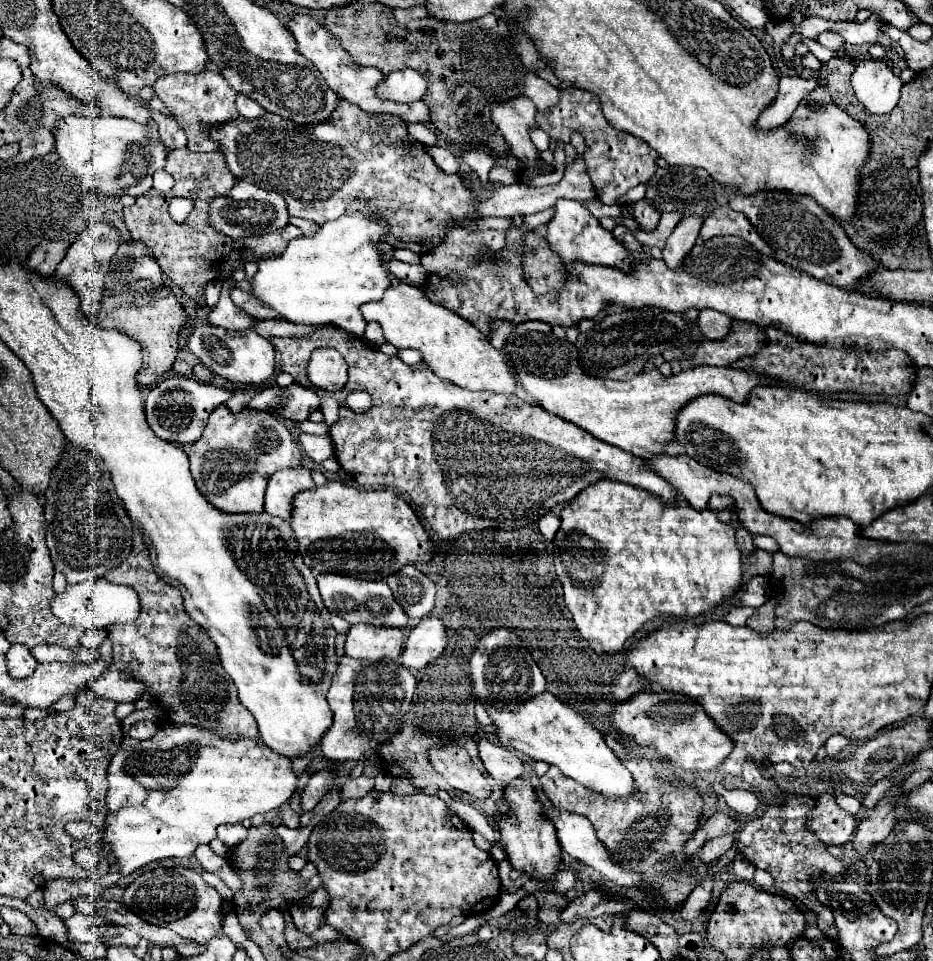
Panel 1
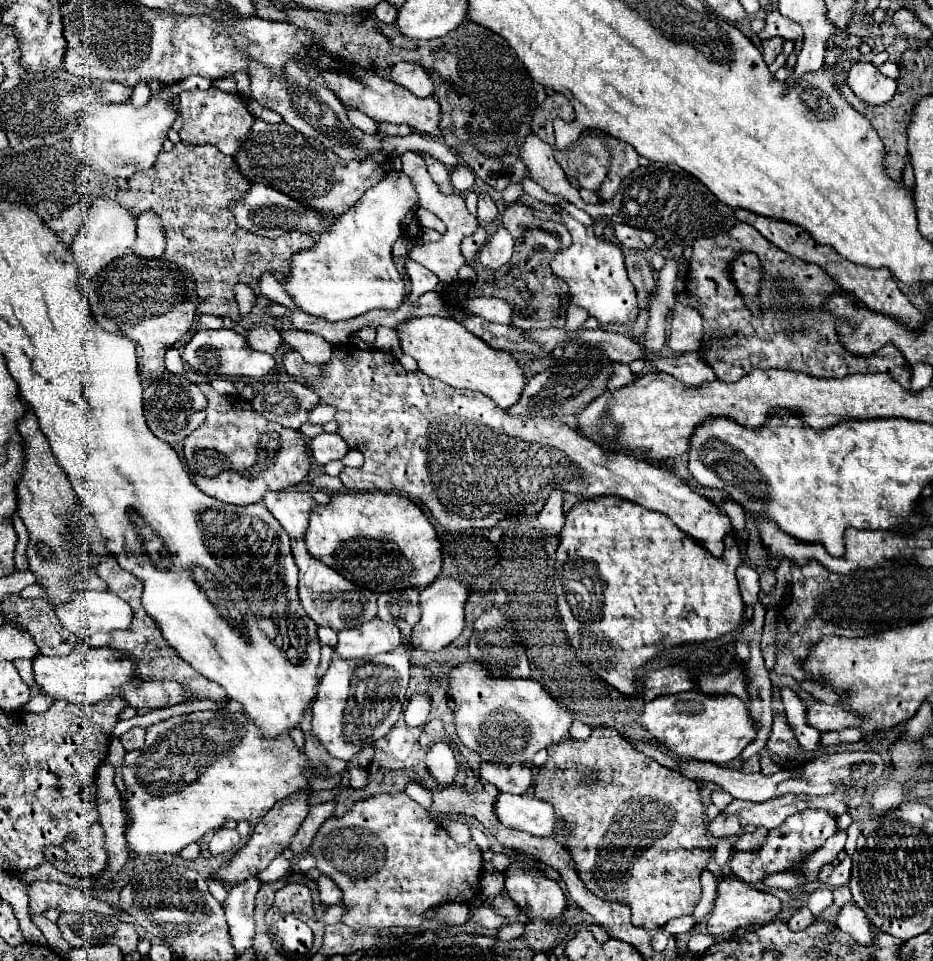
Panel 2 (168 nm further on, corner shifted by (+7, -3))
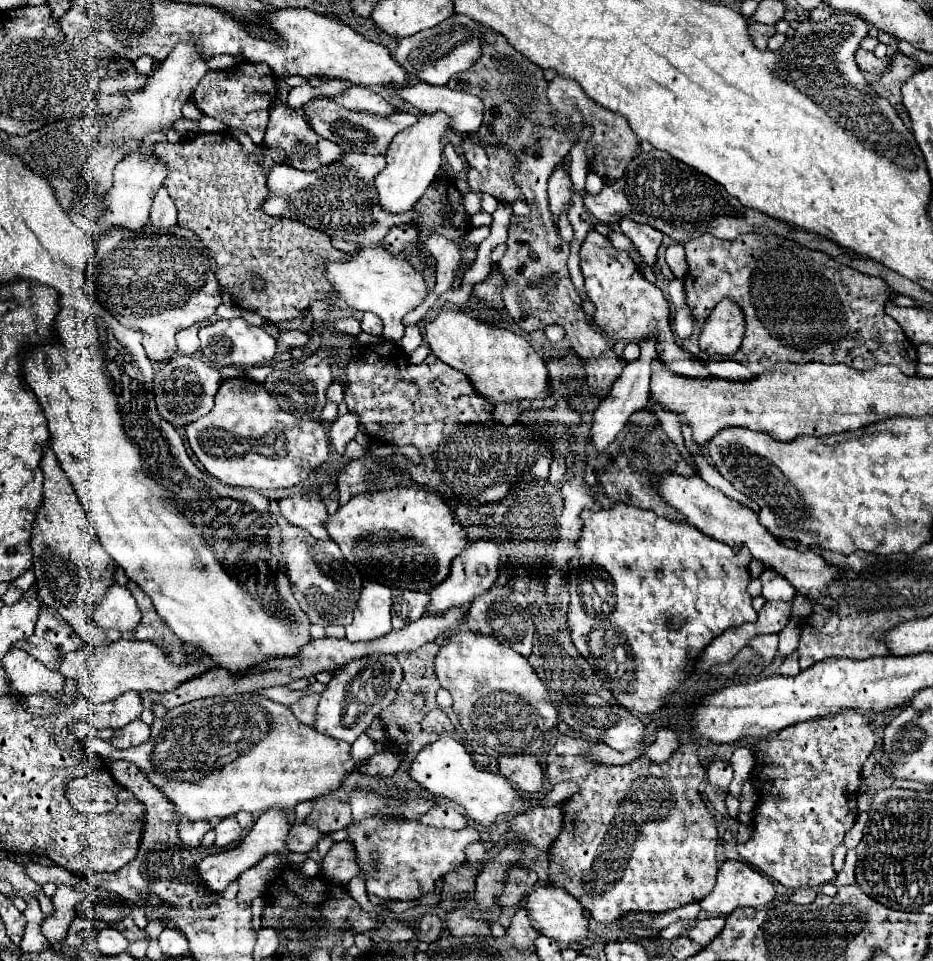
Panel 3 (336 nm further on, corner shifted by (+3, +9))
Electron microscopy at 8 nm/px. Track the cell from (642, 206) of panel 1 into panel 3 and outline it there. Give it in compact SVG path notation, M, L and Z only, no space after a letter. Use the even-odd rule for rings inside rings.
M629 219L619 223L619 229L631 239L633 247L637 249L637 253L641 255L643 263L649 267L655 267L657 263L657 249L661 245L663 233L657 233L657 229L653 229L651 225L637 225Z

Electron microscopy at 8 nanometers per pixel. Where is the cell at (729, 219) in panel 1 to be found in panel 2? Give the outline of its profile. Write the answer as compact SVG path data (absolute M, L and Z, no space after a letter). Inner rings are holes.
M737 221L733 229L725 233L699 237L693 241L693 255L689 261L685 291L691 295L691 307L695 307L703 315L703 341L711 341L703 343L701 355L713 367L715 375L721 381L737 381L741 375L757 367L779 367L823 379L869 371L889 373L893 381L897 381L903 389L909 389L911 365L893 345L887 345L887 349L879 349L877 353L867 357L857 357L839 345L833 327L833 317L821 311L821 305L827 299L827 295L839 291L833 279L829 279L827 273L817 265L797 261L795 257L791 259L785 251L777 249L761 233L757 233L757 229L753 229L749 223ZM745 251L757 253L763 265L765 281L761 281L759 291L761 307L765 311L763 317L751 317L741 297L737 297L737 289L733 289L733 281L729 281L729 273L725 273L729 257L735 257L737 253Z

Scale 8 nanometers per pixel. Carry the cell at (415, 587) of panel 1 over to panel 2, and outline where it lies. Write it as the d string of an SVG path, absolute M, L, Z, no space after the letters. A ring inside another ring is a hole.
M409 587L403 591L391 591L379 595L379 619L397 623L403 637L409 637L419 617L421 617L419 589Z

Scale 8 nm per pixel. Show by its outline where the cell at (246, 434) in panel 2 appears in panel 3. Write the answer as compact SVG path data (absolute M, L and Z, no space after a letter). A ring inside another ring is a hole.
M247 377L241 379L225 379L217 393L215 407L209 415L187 425L187 439L201 461L201 465L217 477L225 485L239 485L257 491L277 489L277 487L293 487L309 477L315 469L319 469L329 457L329 437L323 421L319 419L297 419L285 413L277 401L267 393L263 383L251 381Z

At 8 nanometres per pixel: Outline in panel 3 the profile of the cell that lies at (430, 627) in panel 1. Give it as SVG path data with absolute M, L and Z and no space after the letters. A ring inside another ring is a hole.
M481 537L481 539L475 539L459 557L453 559L453 565L451 565L451 571L449 571L449 577L433 587L433 591L429 591L429 597L431 597L431 605L429 605L429 613L437 615L437 613L443 613L445 609L453 607L453 605L463 605L463 607L469 607L469 603L483 595L493 583L495 579L499 577L499 547L497 543L491 539L491 537Z

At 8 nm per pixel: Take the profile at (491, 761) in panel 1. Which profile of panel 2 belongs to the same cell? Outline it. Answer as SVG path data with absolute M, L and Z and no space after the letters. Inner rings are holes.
M481 763L479 773L483 781L495 785L501 793L527 793L533 781L531 769L523 763L513 763L513 771L503 763Z

